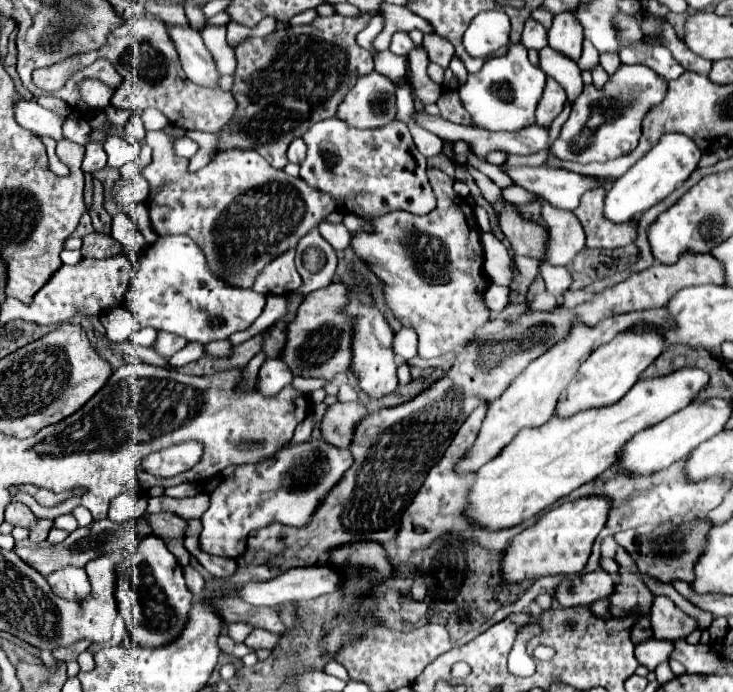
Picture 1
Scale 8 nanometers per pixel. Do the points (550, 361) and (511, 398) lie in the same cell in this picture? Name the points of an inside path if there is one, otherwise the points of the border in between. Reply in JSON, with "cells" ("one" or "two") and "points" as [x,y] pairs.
{"cells":"one","points":[[537,386]]}

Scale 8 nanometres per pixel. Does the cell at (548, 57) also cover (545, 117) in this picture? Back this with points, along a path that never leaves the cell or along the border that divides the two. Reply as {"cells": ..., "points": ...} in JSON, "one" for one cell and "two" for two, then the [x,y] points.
{"cells":"two","points":[[546,77],[554,78],[554,81],[559,82],[559,84],[563,86],[566,95],[568,96],[567,100]]}

